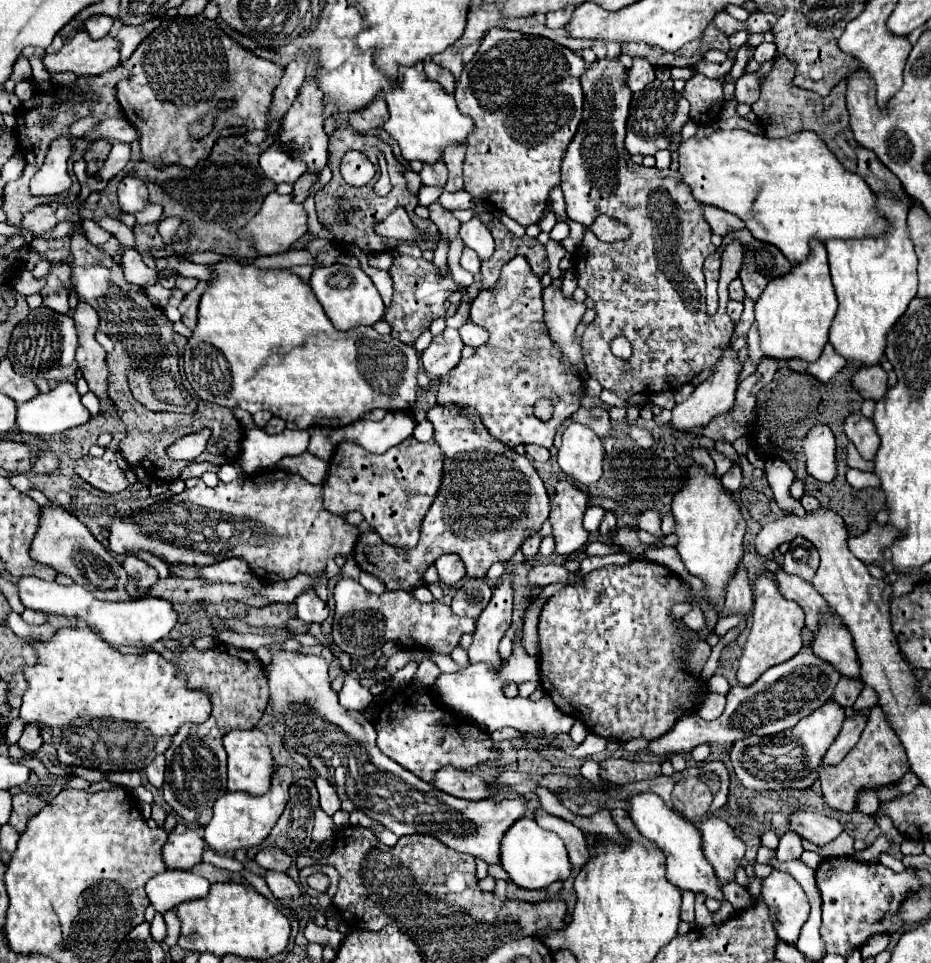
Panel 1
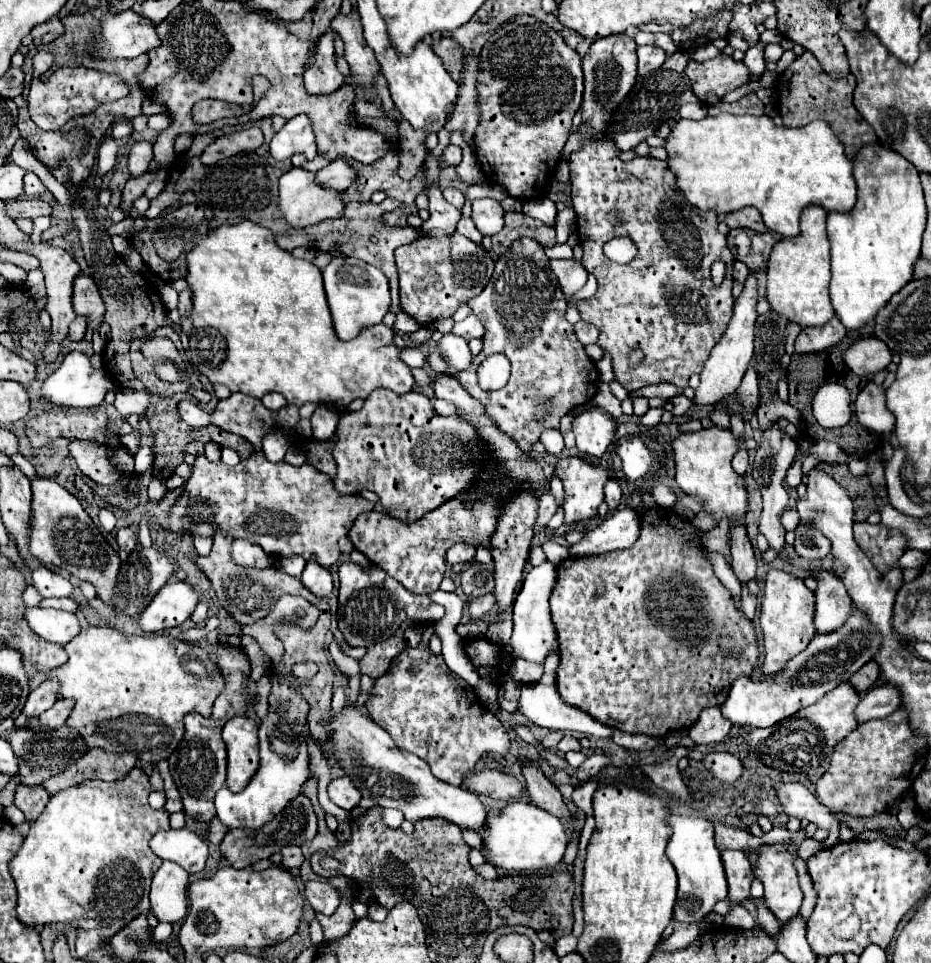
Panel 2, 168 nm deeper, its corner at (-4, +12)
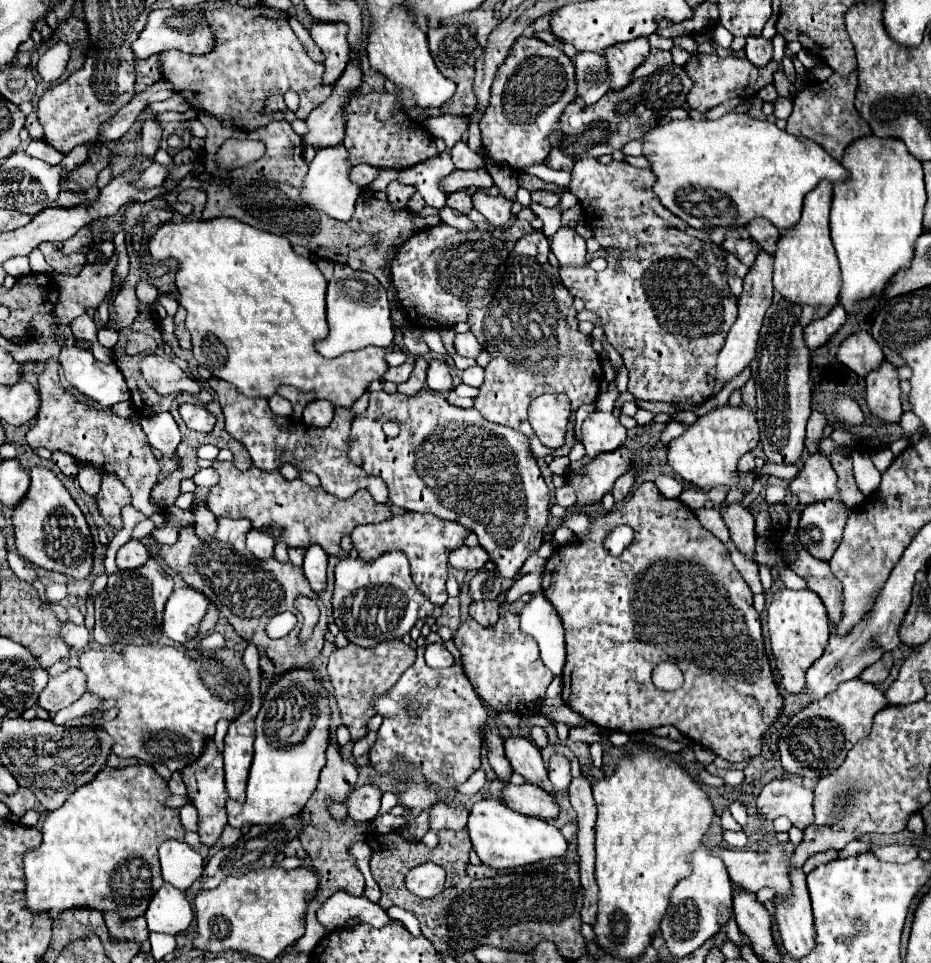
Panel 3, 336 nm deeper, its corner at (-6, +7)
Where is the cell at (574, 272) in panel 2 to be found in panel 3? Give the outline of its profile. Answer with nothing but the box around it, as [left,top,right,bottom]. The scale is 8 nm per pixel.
[550,228,586,266]

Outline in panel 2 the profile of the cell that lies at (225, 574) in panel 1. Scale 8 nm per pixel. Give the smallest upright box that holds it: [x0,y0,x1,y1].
[232,539,270,569]

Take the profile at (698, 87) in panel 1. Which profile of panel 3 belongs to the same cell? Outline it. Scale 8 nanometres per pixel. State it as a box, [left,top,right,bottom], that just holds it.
[684,54,782,114]

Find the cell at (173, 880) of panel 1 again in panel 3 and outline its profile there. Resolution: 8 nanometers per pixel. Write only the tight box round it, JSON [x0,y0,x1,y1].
[144,884,194,936]

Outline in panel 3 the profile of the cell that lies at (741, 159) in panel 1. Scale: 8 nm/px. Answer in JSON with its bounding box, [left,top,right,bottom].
[642,112,848,230]

